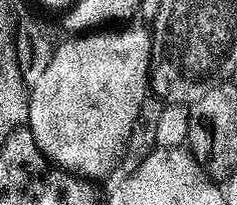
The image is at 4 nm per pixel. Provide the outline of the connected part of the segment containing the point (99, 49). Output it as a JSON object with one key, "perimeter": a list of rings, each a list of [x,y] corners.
{"perimeter":[[[123,25],[120,31],[111,31],[115,29],[95,29],[90,33],[79,33],[74,37],[67,37],[67,40],[62,44],[61,42],[56,46],[55,52],[53,53],[53,61],[49,61],[49,65],[45,68],[45,73],[41,76],[36,83],[30,84],[29,94],[27,97],[27,121],[26,126],[31,128],[33,133],[33,141],[37,141],[37,145],[41,149],[41,153],[45,153],[45,157],[51,160],[52,163],[57,167],[62,167],[63,170],[71,172],[72,175],[81,175],[92,181],[99,181],[102,175],[107,175],[110,171],[114,172],[118,168],[119,161],[123,157],[123,151],[127,148],[127,142],[129,141],[129,133],[133,129],[133,121],[137,121],[137,113],[139,112],[139,107],[143,102],[149,98],[149,76],[151,73],[151,33],[146,26],[144,27],[127,27],[131,25]]]}

